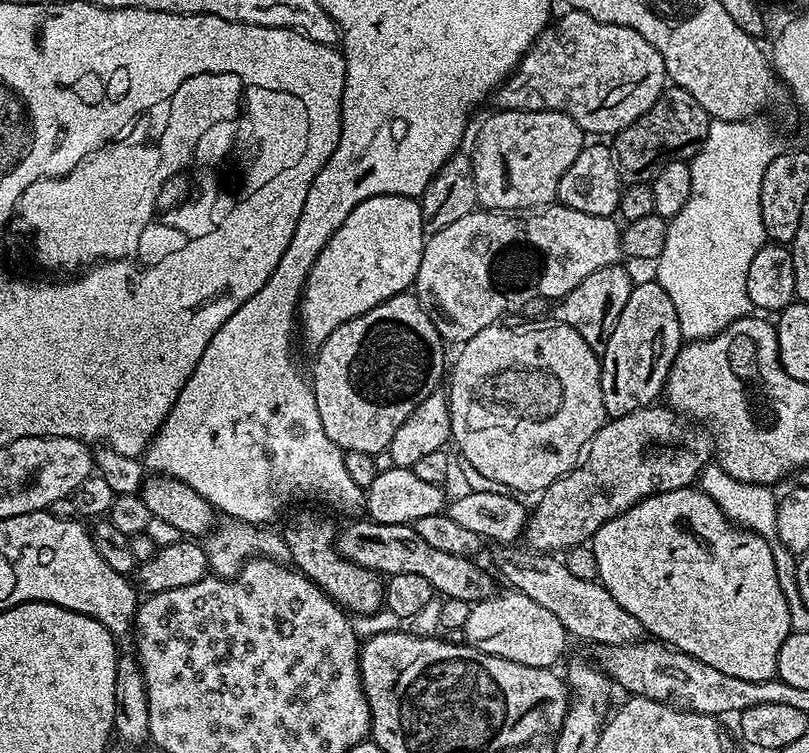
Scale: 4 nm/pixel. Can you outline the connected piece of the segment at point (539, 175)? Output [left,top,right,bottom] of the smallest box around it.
[470,112,586,214]

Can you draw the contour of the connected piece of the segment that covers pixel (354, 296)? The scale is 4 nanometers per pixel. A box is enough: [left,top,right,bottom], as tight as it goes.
[298,196,425,345]

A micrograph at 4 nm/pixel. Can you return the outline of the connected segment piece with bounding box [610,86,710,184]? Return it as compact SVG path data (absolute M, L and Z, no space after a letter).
M675 86L665 87L663 94L654 102L654 106L650 106L650 110L646 110L646 114L642 114L642 118L611 137L612 157L621 181L643 184L656 175L657 166L699 148L706 138L709 123L708 112L698 106L698 98L694 98L694 94Z

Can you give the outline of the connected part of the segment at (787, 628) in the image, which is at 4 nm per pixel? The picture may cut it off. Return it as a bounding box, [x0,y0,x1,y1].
[590,486,792,681]

